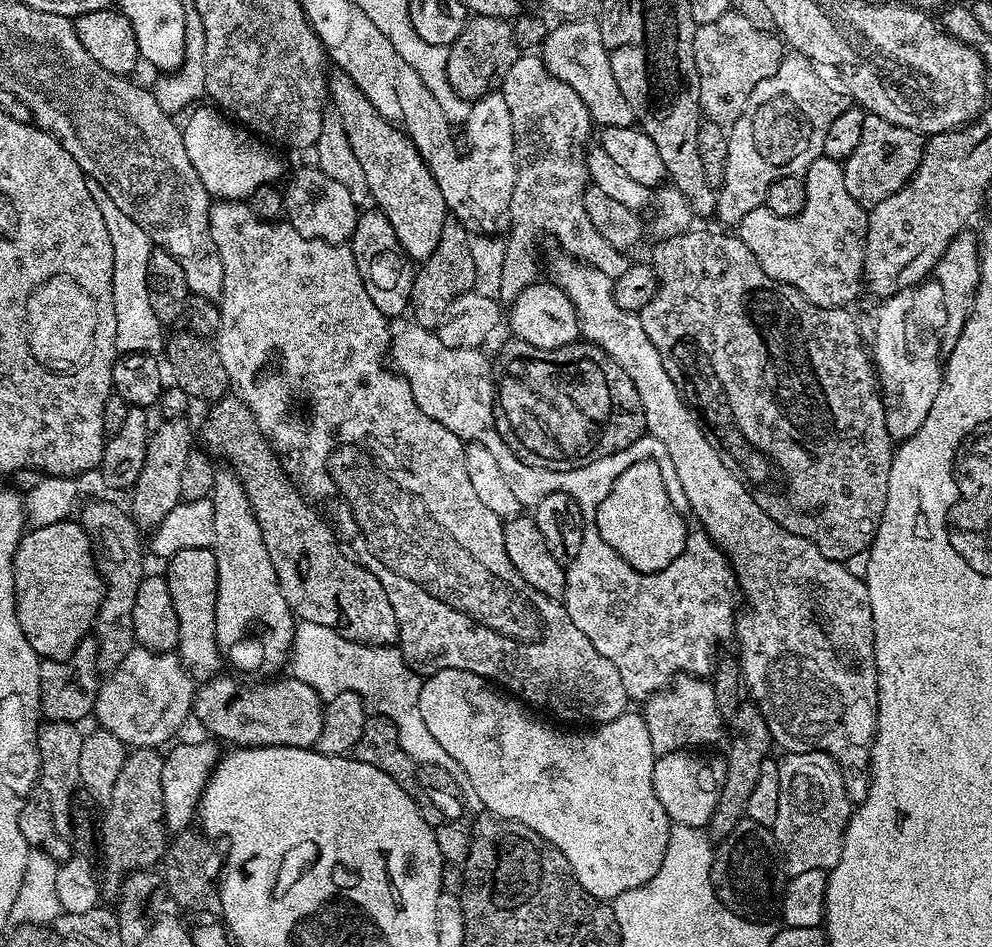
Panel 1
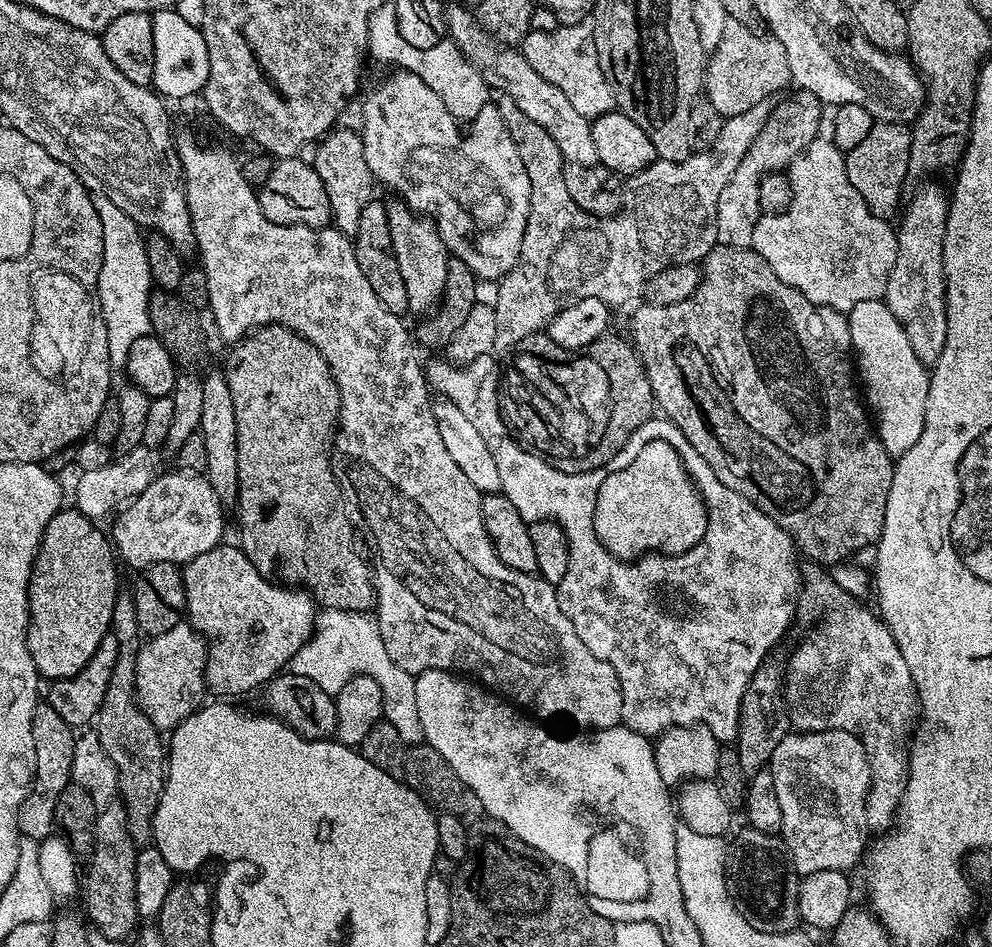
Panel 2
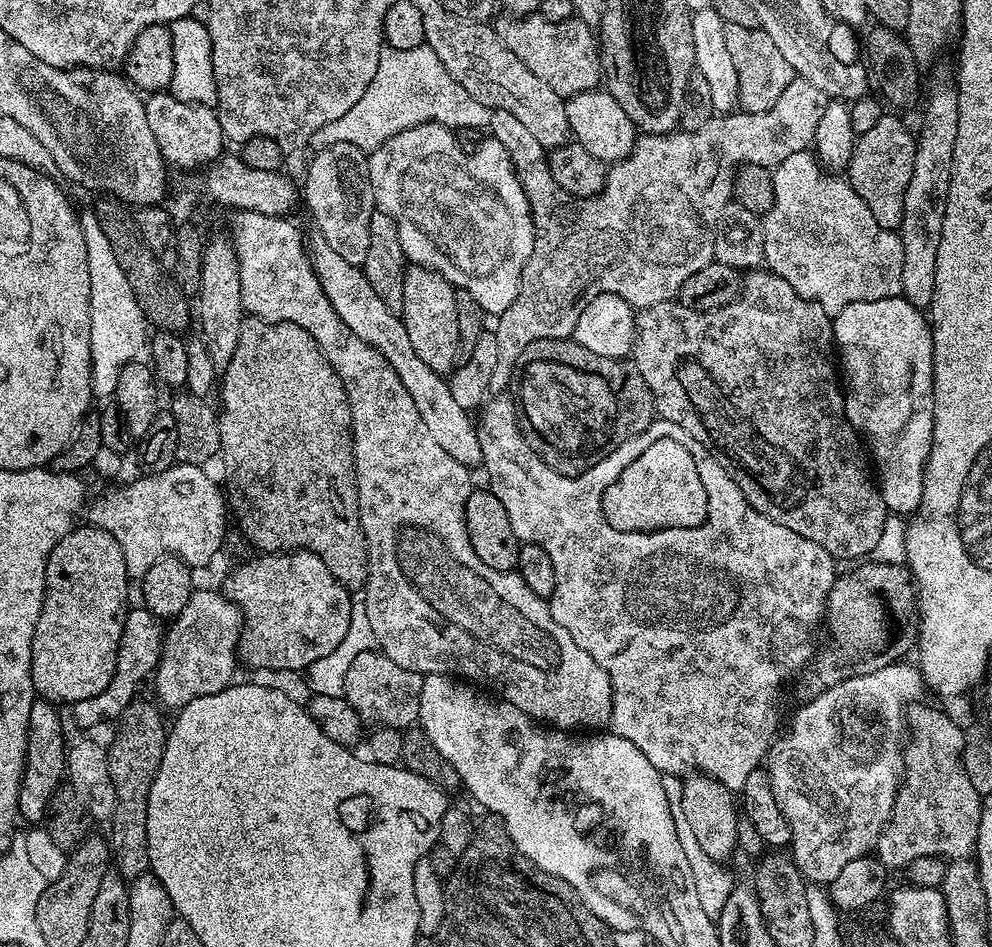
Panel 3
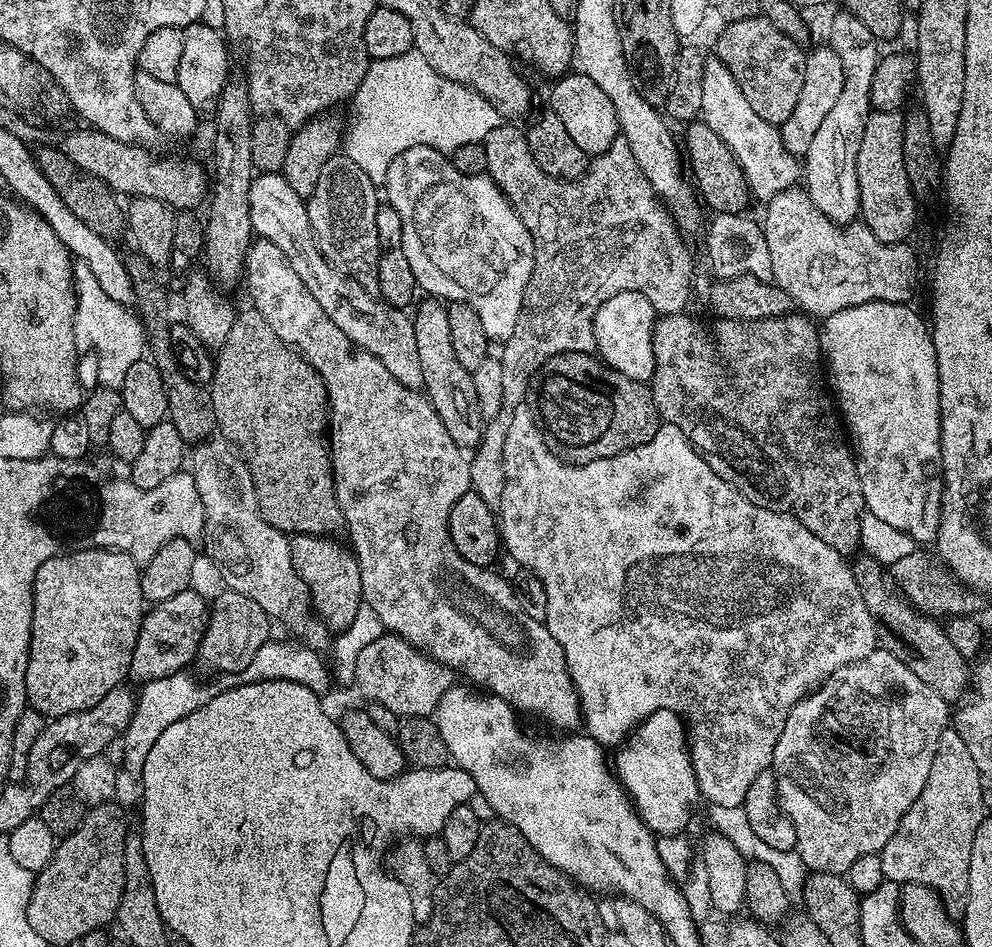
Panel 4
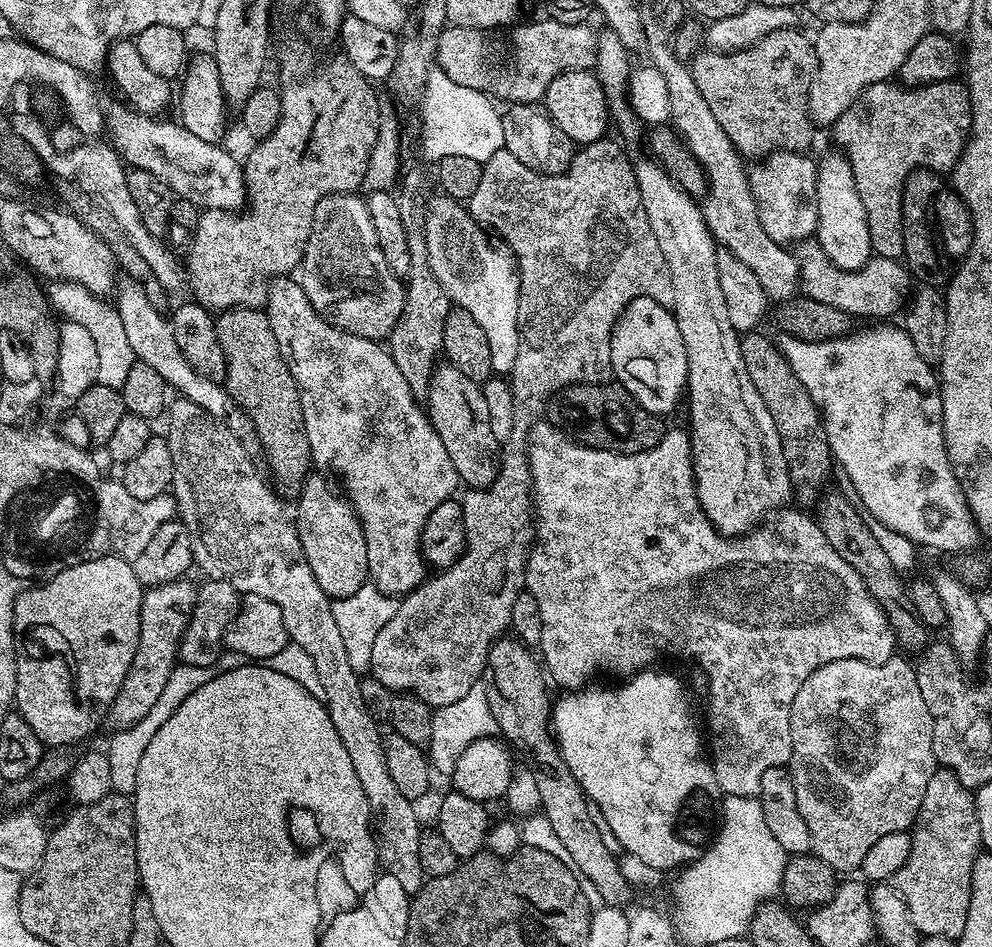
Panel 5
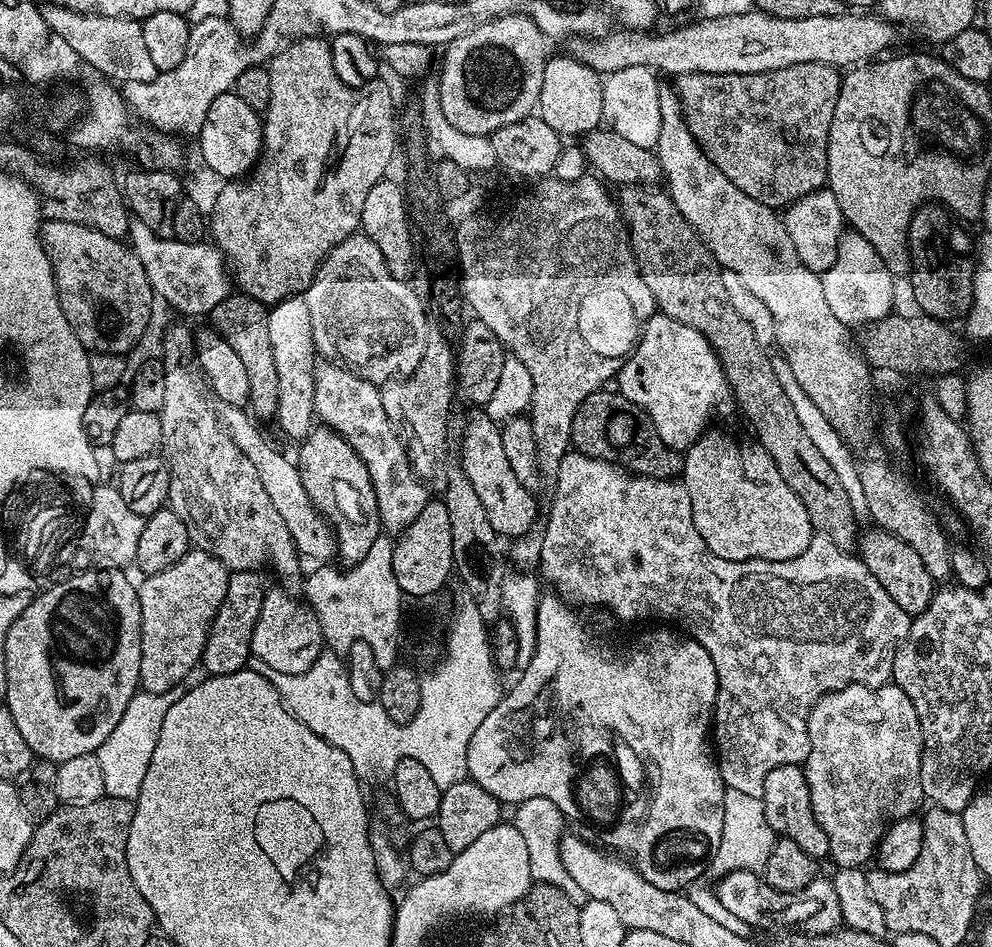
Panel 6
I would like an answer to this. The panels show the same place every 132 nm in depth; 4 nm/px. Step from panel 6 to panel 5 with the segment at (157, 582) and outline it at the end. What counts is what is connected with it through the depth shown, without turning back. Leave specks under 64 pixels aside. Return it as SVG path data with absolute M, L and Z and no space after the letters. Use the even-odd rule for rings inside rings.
M188 578L182 580L175 580L174 582L166 582L165 584L159 584L158 586L154 586L153 588L149 588L147 589L147 591L145 591L144 597L142 598L142 610L140 611L140 633L138 634L138 650L134 650L134 662L130 662L130 670L126 674L126 678L122 682L122 686L118 690L118 694L114 698L111 710L108 711L106 717L106 724L107 727L111 727L110 729L117 730L131 728L136 723L140 722L142 718L144 718L146 714L149 714L150 710L153 709L154 702L157 702L158 698L161 697L162 690L165 689L166 684L170 681L171 672L175 670L178 663L178 657L180 654L180 639L182 638L182 634L186 630L186 626L188 625L188 619L190 619L193 610L196 608L196 602L198 599L197 585L195 583L192 585L190 581L191 579Z

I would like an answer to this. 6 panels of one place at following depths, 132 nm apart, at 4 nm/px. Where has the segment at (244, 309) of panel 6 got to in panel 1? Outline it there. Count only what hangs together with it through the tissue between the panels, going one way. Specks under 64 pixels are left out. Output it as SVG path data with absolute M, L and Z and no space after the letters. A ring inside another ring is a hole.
M235 394L223 396L209 408L212 409L209 410L208 421L204 424L204 440L209 444L209 449L220 444L221 454L228 459L225 460L227 467L231 468L242 482L250 498L254 518L258 518L258 526L262 526L262 542L266 546L266 554L270 554L270 562L274 562L278 586L290 606L293 617L297 621L305 620L318 622L318 626L330 626L330 630L342 634L342 638L350 638L350 642L395 645L400 639L398 618L394 618L394 606L390 606L390 598L386 598L382 582L378 582L378 578L374 578L370 570L363 568L345 551L331 523L305 499L292 481L292 477L284 471L284 465L276 455L276 449L262 434L254 414L250 414L250 410Z

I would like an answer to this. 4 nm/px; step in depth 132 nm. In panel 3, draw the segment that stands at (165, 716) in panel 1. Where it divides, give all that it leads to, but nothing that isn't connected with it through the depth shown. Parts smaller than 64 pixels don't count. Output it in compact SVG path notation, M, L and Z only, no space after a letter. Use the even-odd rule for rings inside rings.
M197 587L190 594L190 602L182 606L170 627L167 629L160 650L160 661L154 673L155 699L161 705L164 703L171 710L179 710L194 702L194 698L218 694L233 683L235 676L232 675L238 669L244 616L239 606L229 600L223 591L211 592L208 588Z

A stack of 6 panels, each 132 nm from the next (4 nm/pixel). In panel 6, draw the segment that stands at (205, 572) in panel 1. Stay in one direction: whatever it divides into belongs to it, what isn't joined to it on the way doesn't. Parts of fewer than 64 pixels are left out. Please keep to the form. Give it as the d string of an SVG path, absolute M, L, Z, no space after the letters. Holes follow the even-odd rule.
M313 427L299 444L300 453L294 456L296 469L302 478L302 486L306 486L306 494L310 494L310 502L328 521L336 537L339 559L344 559L348 566L362 562L366 550L374 546L374 538L382 534L378 498L366 462L362 462L354 446L332 428Z

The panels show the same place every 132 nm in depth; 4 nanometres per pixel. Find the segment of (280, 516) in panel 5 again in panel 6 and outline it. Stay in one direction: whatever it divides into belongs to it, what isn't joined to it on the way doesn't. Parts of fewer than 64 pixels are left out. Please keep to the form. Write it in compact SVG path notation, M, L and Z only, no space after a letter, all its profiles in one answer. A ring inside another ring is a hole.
M182 324L172 325L166 332L162 342L162 363L165 370L165 397L159 410L162 422L162 442L160 452L164 457L170 474L170 490L168 504L172 511L186 522L189 541L203 552L208 552L218 558L228 567L229 573L251 572L263 569L263 564L269 564L280 576L301 575L300 563L302 557L296 551L294 538L290 538L290 530L286 530L286 522L278 515L274 502L262 487L250 458L234 446L230 434L220 423L217 409L208 405L209 393L205 390L205 379L196 364L192 353L195 351L193 331Z

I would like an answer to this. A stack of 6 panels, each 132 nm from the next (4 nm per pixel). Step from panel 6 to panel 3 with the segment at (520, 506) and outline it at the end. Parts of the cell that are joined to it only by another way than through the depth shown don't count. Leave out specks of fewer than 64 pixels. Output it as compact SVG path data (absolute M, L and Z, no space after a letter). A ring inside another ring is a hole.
M409 263L404 270L402 306L399 317L404 321L406 333L418 358L438 373L448 374L456 367L460 355L458 338L457 289L450 281L421 264Z

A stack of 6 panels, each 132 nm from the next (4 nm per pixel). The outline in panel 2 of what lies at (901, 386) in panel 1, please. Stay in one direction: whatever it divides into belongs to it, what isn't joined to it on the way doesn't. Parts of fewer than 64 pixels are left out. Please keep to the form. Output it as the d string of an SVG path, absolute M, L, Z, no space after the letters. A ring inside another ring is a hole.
M936 184L920 188L899 217L897 236L897 260L890 271L889 281L882 297L890 314L898 318L914 354L925 366L938 362L942 346L946 346L946 282L944 281L944 259L942 246L946 238L946 218L950 196Z

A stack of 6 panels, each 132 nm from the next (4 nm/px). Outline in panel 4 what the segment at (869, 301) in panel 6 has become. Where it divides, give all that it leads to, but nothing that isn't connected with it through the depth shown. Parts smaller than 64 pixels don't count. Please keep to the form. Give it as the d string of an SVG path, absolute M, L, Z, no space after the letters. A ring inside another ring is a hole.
M843 10L837 12L837 16L828 24L826 44L827 47L834 50L834 54L838 54L838 58L842 62L842 70L844 71L842 91L838 94L837 100L834 101L830 114L826 114L822 126L818 126L818 131L815 132L814 139L810 142L810 150L806 150L806 154L802 158L802 184L809 198L814 202L814 206L818 206L818 210L822 210L822 214L826 214L826 218L830 218L835 224L843 226L853 223L860 215L858 150L862 147L862 130L873 111L870 102L870 78L874 78L876 63L880 61L882 52L881 49L876 49L878 47L876 36L870 34L870 30L866 30L866 26L862 26L862 22L858 22L858 18L854 18L849 12Z

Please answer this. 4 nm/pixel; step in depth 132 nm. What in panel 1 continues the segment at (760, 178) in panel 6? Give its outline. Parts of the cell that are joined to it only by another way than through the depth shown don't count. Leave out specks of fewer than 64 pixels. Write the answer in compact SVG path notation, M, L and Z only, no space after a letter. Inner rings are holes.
M729 10L716 22L706 22L694 34L694 62L698 66L698 94L703 119L730 126L746 110L746 101L758 82L766 82L778 70L786 55L786 44L779 35L754 26L750 18Z

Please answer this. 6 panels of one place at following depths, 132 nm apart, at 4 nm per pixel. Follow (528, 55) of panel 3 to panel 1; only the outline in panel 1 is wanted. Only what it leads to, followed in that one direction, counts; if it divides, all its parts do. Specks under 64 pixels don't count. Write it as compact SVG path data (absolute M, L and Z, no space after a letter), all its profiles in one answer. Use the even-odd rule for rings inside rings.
M592 18L569 19L553 27L542 45L542 59L550 74L556 76L574 90L585 103L593 125L601 129L610 126L633 126L634 117L626 94L618 88L614 70L610 70L610 58L602 38L599 23Z

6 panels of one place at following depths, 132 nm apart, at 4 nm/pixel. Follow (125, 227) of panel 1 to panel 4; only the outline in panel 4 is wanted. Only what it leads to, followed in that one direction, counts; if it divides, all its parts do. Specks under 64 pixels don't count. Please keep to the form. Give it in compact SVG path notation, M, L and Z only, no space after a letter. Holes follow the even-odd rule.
M77 259L72 265L72 280L76 284L74 338L81 349L91 350L98 358L100 384L121 389L126 370L134 362L145 359L145 332L141 321L127 307L110 298L85 261Z

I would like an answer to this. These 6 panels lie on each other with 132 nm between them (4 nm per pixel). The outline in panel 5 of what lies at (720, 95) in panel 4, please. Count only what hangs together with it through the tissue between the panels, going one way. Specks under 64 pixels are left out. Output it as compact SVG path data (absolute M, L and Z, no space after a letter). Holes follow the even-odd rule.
M772 152L748 168L750 190L758 206L762 230L785 246L815 237L818 226L817 161L803 152Z

